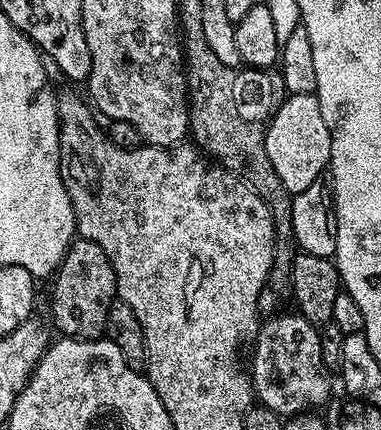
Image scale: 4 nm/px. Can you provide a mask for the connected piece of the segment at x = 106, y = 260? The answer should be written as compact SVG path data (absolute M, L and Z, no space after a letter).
M79 237L73 239L72 243L68 247L68 252L66 254L64 254L64 259L60 262L59 268L54 276L54 282L56 282L56 285L52 289L52 319L53 320L51 319L51 322L54 324L54 327L55 327L54 322L56 322L56 327L58 330L60 330L59 334L61 336L64 336L64 337L67 337L70 339L98 339L98 338L101 338L101 336L103 336L106 332L106 317L110 313L110 309L112 308L113 303L117 302L117 299L118 299L118 296L116 294L116 274L114 273L114 265L110 261L110 257L106 257L106 253L102 249L102 245L98 245L97 243L95 243L94 241L90 241L89 239L82 239Z

